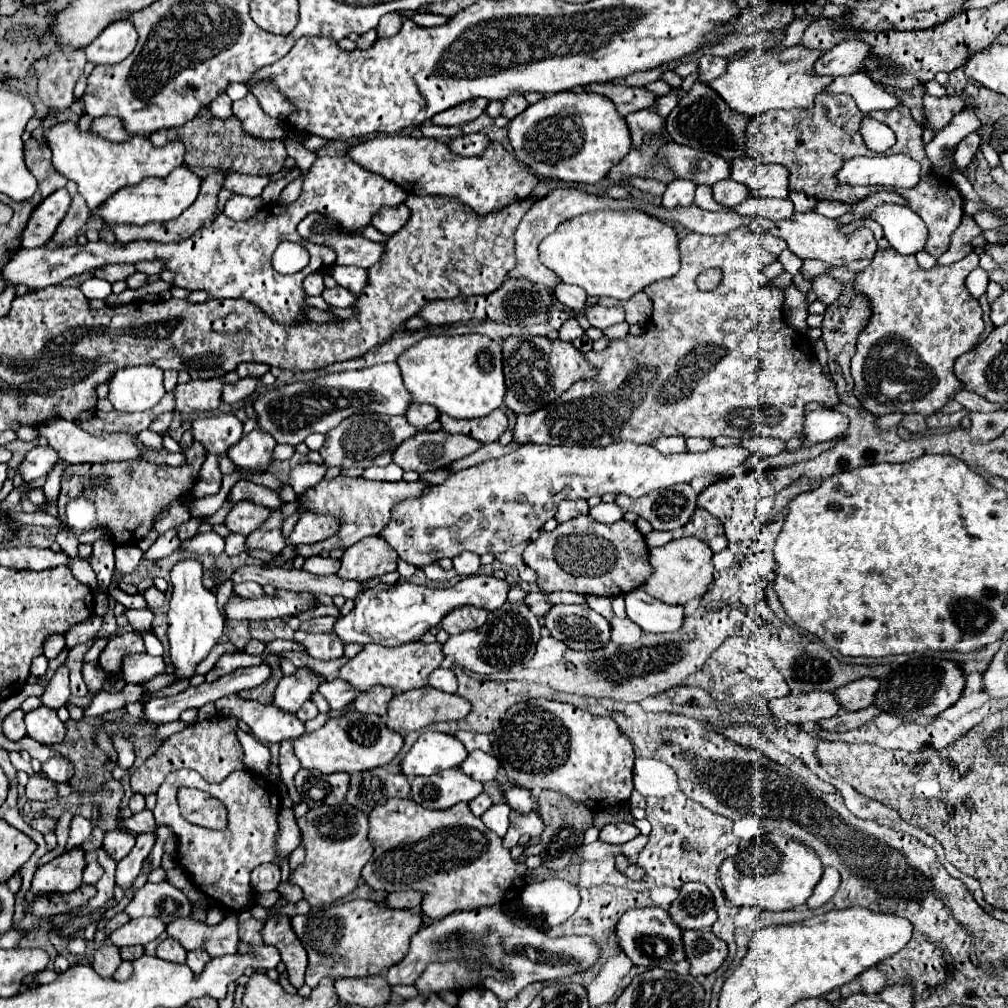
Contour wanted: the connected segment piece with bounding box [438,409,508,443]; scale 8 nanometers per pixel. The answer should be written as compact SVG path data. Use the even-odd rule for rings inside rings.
M502 409L492 411L490 415L480 417L480 419L452 419L450 415L440 415L438 421L442 423L444 431L472 435L480 443L496 441L508 429L508 419Z

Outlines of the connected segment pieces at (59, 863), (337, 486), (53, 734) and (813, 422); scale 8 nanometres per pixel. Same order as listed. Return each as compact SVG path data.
M72 849L50 863L40 865L32 881L32 893L72 893L82 885L82 871L86 867L84 851Z
M338 475L336 479L330 479L330 481L322 479L316 487L306 491L306 495L298 498L301 506L295 513L286 518L287 520L283 523L282 534L285 538L289 537L300 517L300 511L304 511L304 509L328 511L328 513L340 515L340 519L344 521L340 531L332 539L326 539L326 541L316 543L316 545L294 545L296 557L312 557L312 555L318 555L322 551L346 549L346 547L358 543L360 539L364 539L368 535L378 535L384 529L384 523L388 523L388 519L390 519L390 509L398 501L414 497L414 495L422 493L424 489L426 489L426 485L420 481L414 481L414 483L406 483L406 481L382 483L382 481L368 481L368 479L360 479L360 477L352 479L352 477L342 477L342 475Z
M40 705L38 709L26 713L26 729L28 737L52 747L64 741L66 725L58 719L56 709Z
M816 409L804 413L804 441L806 443L822 443L832 441L844 435L848 429L848 417L838 413L836 409Z

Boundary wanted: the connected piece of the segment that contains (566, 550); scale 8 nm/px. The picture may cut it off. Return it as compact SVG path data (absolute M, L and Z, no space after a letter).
M580 515L558 525L554 531L540 531L538 539L524 549L524 563L538 573L536 585L546 591L574 591L586 595L616 597L642 587L650 575L648 547L634 523L598 523L590 515Z

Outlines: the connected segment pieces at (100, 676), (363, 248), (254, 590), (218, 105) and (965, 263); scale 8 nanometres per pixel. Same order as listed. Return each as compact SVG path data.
M96 661L84 663L84 665L82 665L81 673L88 691L93 693L100 692L108 680L108 673L106 673Z
M318 211L308 213L298 223L298 235L310 243L320 243L332 247L336 253L336 263L356 265L368 269L380 261L384 245L366 239L362 233L346 233L336 219L322 215Z
M240 583L240 585L234 585L234 593L240 595L240 597L250 597L250 599L264 597L262 585L258 585L258 583Z
M222 93L220 97L216 97L216 99L208 105L208 109L210 109L210 113L212 113L214 117L224 119L224 117L230 117L230 115L232 115L232 101L230 101L230 97L228 97L226 93Z
M892 247L878 249L872 263L858 273L856 291L864 293L872 305L872 319L860 333L856 343L856 355L852 357L854 395L864 409L880 417L886 413L920 413L932 415L938 411L950 395L962 389L962 383L954 375L956 357L974 349L978 335L984 331L982 309L978 301L966 289L966 277L978 267L978 255L972 251L964 259L948 267L922 269L914 255L900 255Z

